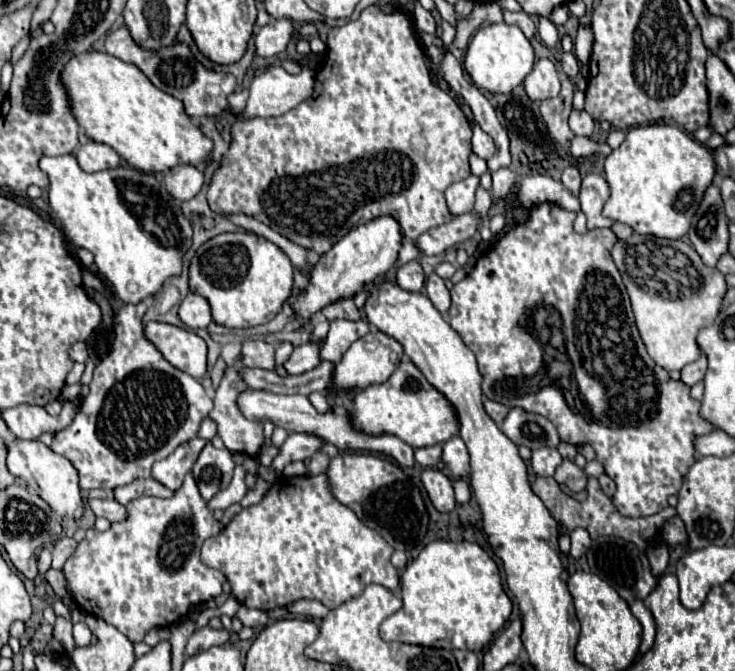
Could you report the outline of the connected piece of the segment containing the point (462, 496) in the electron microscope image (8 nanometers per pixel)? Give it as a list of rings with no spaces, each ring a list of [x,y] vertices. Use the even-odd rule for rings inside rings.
[[[453,478],[455,482],[455,498],[459,504],[467,504],[469,498],[471,498],[471,490],[469,490],[469,484],[465,480],[459,480],[459,478]]]

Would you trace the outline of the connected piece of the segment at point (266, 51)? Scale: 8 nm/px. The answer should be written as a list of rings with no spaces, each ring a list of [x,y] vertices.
[[[271,18],[267,26],[263,26],[257,34],[255,34],[255,54],[259,58],[273,58],[277,54],[281,54],[293,34],[293,22],[283,18],[283,20],[275,20]]]

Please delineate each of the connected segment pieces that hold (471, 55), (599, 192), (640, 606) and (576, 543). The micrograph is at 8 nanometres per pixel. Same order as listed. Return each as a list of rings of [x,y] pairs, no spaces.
[[[501,22],[501,24],[485,24],[477,30],[473,40],[469,42],[463,66],[477,88],[487,92],[507,94],[523,82],[523,78],[531,72],[533,62],[535,62],[535,52],[529,38],[517,26]]]
[[[587,174],[583,178],[581,184],[581,194],[579,194],[579,202],[581,202],[581,212],[587,216],[587,228],[611,228],[613,220],[605,218],[601,214],[605,202],[609,198],[609,184],[603,176],[599,174]]]
[[[637,600],[631,606],[631,612],[643,626],[643,640],[641,640],[639,650],[649,650],[653,646],[653,642],[655,642],[655,620],[653,620],[653,614],[641,600]]]
[[[575,528],[575,530],[571,532],[571,556],[573,556],[573,558],[583,556],[583,554],[587,552],[589,544],[591,544],[591,538],[589,538],[589,532],[587,532],[587,530]]]

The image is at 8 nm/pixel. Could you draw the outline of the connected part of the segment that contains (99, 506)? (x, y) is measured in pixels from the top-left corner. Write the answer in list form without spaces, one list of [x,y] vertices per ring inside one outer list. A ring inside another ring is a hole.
[[[89,500],[89,506],[93,508],[95,516],[103,516],[109,522],[125,522],[129,518],[129,512],[123,504],[115,500]]]

